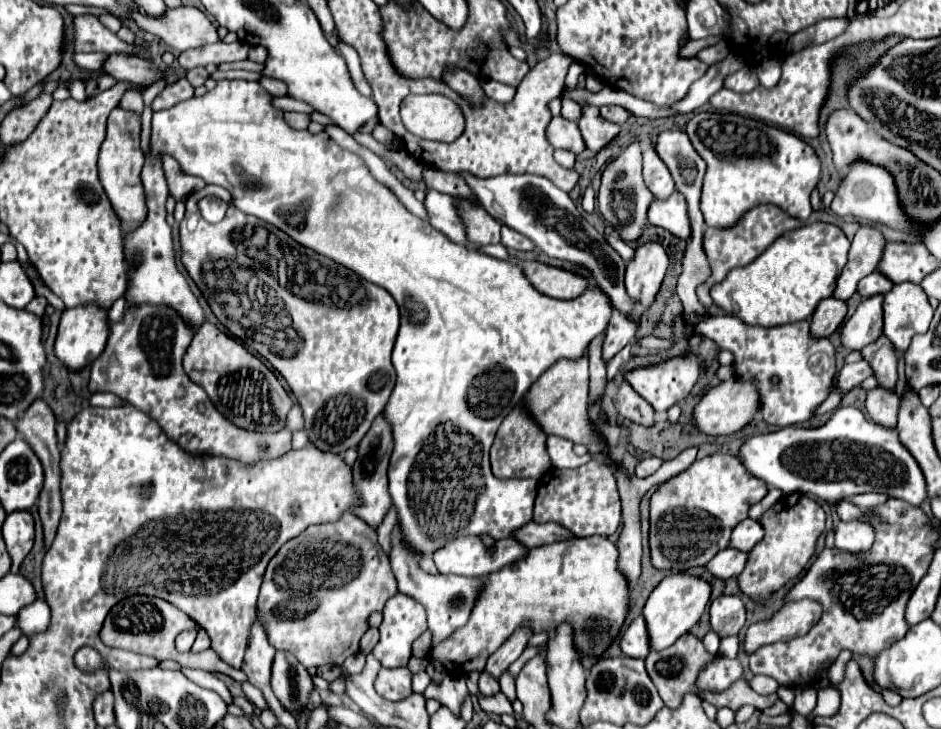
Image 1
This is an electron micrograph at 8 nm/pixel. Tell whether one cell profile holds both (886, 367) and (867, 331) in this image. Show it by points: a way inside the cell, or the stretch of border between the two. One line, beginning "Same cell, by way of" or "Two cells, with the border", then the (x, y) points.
Two cells, with the border (860, 351), (865, 346), (867, 346), (867, 344), (875, 342), (877, 338), (880, 338), (883, 335)

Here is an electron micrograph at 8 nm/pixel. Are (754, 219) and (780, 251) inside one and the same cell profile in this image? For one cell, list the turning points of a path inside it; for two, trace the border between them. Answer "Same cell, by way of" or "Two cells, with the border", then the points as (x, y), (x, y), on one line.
Two cells, with the border (728, 274), (732, 269), (751, 264), (771, 244), (774, 244), (777, 238), (784, 236), (788, 231), (799, 229), (803, 224)

